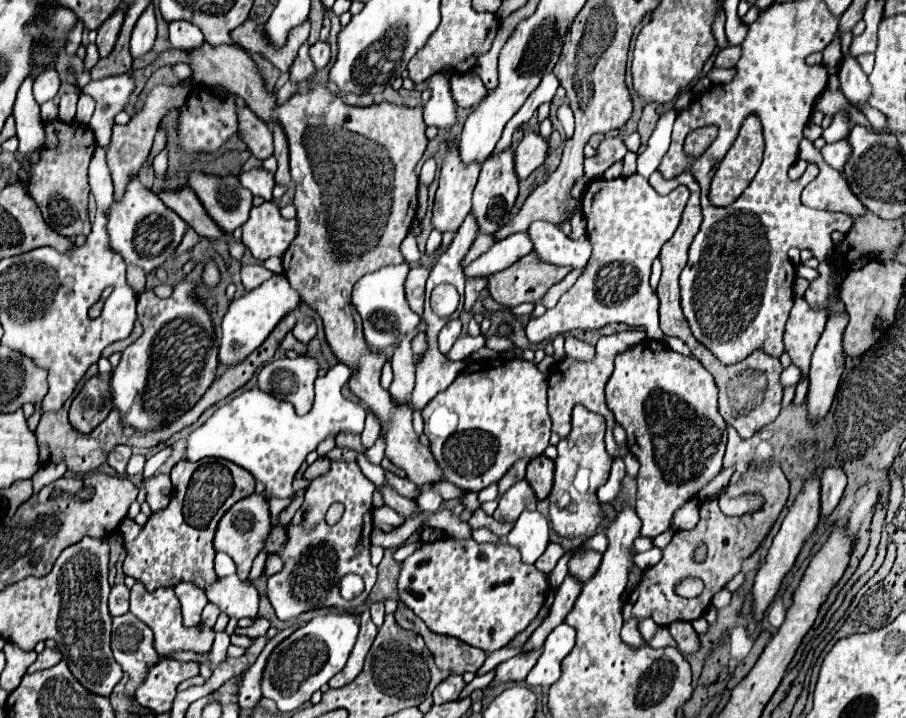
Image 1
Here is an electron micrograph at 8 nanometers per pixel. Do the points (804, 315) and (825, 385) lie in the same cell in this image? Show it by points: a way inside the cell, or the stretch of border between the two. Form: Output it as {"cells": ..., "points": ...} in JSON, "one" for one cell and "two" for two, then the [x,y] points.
{"cells":"two","points":[[809,378],[812,353],[822,333],[825,331],[829,316]]}

